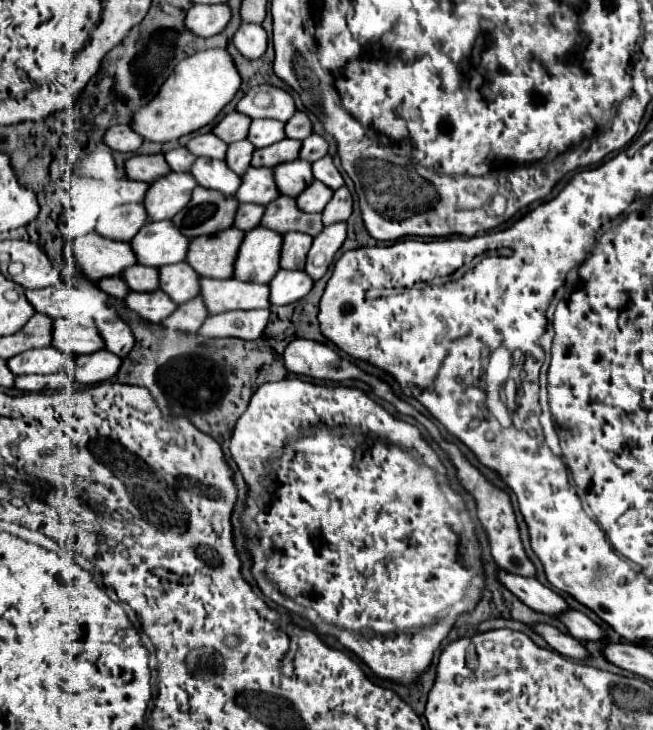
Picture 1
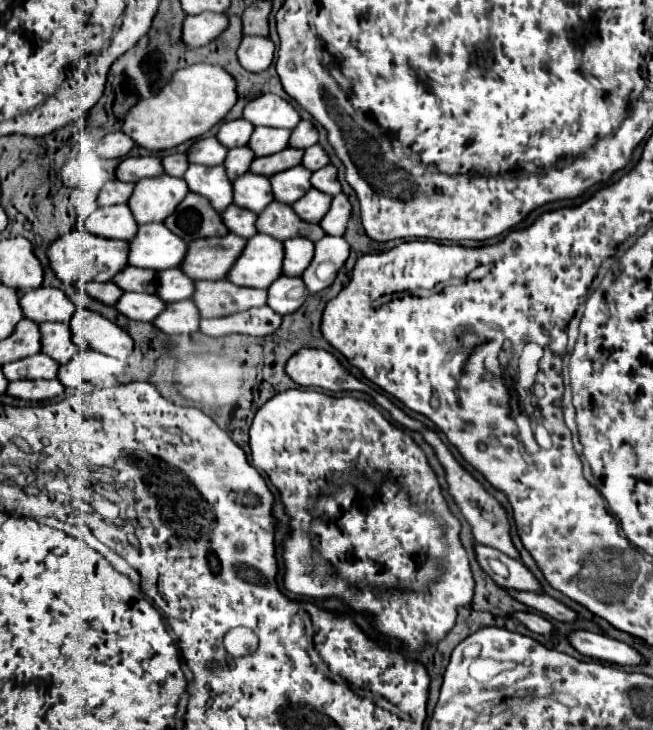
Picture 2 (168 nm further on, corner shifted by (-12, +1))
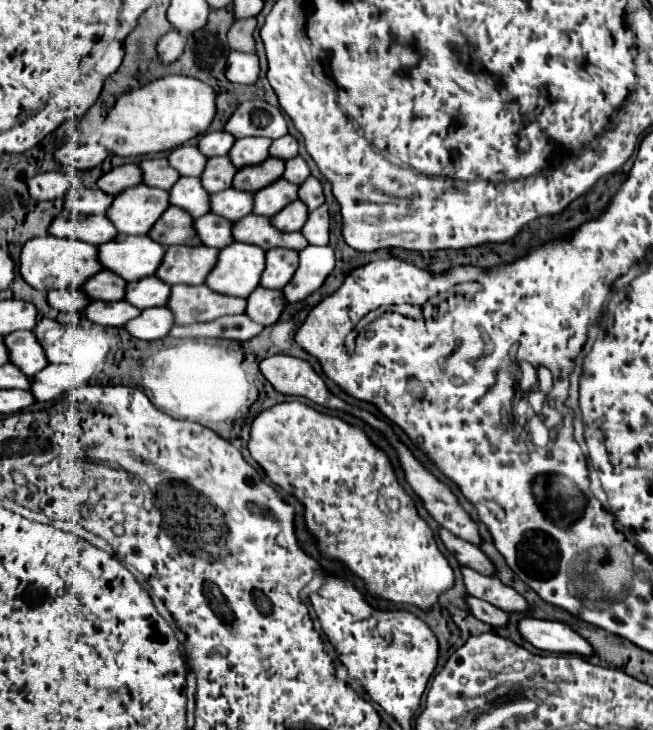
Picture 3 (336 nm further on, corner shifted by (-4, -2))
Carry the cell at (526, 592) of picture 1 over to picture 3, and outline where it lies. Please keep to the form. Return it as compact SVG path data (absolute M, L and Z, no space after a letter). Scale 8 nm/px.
M438 529L438 535L444 543L444 547L458 559L460 565L466 565L474 571L480 571L482 575L494 575L494 565L490 563L490 559L480 551L480 547L466 543L464 539L452 535L446 529Z

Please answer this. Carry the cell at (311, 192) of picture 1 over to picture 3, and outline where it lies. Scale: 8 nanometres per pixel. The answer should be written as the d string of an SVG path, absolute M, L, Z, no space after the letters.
M294 201L292 205L284 207L284 211L278 211L270 223L272 227L276 227L278 231L284 231L284 233L290 233L290 231L300 231L304 227L308 219L308 209L304 207L304 203L300 201Z

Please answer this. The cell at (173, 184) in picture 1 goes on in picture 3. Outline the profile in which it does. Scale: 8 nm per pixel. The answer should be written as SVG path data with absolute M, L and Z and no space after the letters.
M140 183L116 195L112 207L106 211L106 217L112 221L118 233L146 235L146 231L152 229L158 217L168 209L168 205L166 191Z

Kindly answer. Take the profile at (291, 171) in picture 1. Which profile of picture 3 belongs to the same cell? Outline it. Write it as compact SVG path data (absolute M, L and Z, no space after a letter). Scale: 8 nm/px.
M278 179L270 183L268 187L254 193L254 209L252 213L274 217L278 211L282 211L288 203L298 199L298 185L288 183L286 179Z

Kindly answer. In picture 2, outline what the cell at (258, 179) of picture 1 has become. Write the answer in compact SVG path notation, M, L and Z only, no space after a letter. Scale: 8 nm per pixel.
M246 172L244 176L234 180L234 204L258 214L272 200L274 196L272 196L272 186L268 176Z

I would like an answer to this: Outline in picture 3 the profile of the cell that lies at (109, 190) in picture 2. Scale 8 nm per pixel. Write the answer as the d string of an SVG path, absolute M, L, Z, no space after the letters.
M72 187L66 193L64 199L64 209L74 211L74 213L82 213L82 215L100 215L106 213L106 209L112 203L112 195L104 195L98 187Z

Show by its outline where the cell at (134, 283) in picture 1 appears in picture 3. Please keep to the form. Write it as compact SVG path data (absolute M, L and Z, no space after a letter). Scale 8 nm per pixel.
M106 269L98 271L80 287L80 291L86 293L86 297L90 297L92 301L120 301L124 299L124 289L126 281Z

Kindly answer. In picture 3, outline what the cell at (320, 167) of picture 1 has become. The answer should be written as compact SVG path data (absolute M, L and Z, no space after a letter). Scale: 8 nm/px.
M308 177L300 187L298 187L298 199L308 207L308 211L320 207L324 203L324 195L322 195L322 185L318 179Z

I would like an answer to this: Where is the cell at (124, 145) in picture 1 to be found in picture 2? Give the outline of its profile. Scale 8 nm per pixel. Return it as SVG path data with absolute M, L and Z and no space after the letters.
M114 132L114 134L106 134L100 142L96 152L102 158L124 158L132 148L136 146L136 142L124 134L124 132Z

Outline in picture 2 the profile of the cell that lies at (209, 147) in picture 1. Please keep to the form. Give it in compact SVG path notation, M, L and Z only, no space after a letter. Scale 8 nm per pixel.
M216 136L210 138L200 138L196 140L190 148L188 148L188 160L196 162L196 164L204 164L204 166L216 166L224 162L228 148L224 148L224 144L220 144L216 140Z

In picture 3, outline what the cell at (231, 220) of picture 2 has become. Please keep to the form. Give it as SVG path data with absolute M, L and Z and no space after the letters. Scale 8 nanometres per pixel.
M214 213L202 215L200 219L194 219L194 227L196 227L196 233L200 235L202 245L206 245L206 247L224 249L226 245L230 245L234 241L232 223L220 215L214 215Z

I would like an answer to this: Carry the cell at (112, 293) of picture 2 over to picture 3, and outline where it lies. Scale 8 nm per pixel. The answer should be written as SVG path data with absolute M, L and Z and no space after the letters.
M56 289L48 291L48 305L56 311L80 311L90 303L90 299L80 291Z

